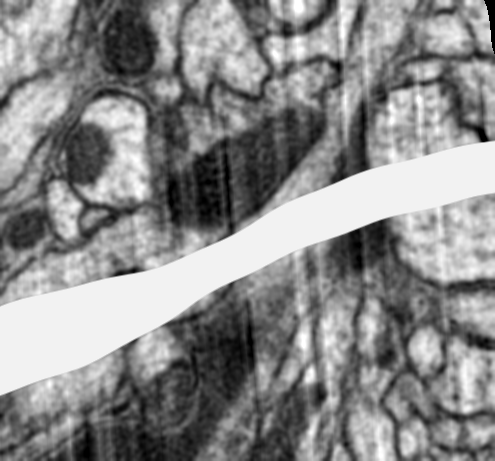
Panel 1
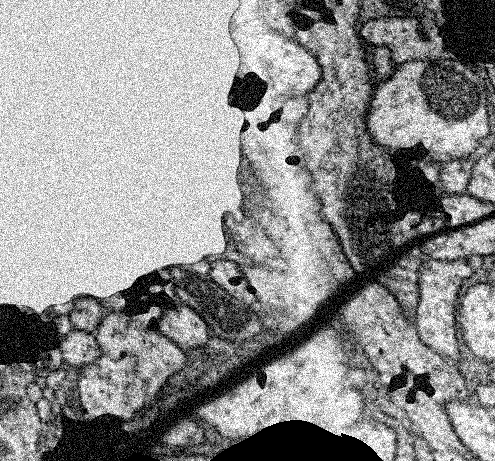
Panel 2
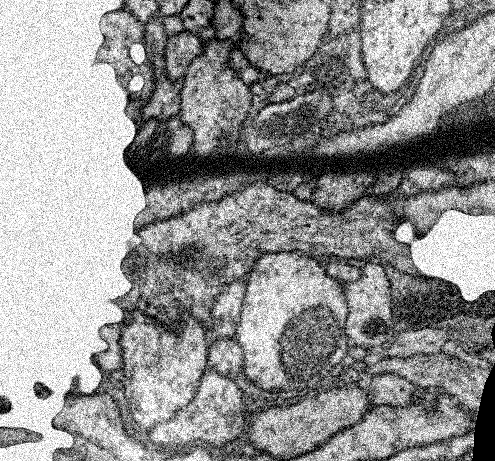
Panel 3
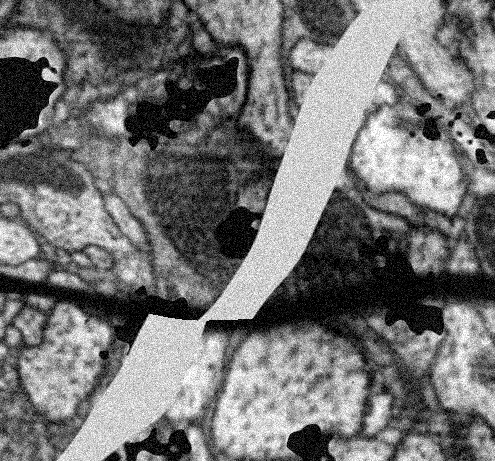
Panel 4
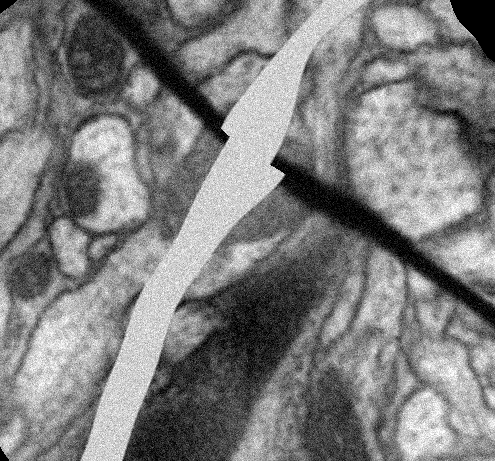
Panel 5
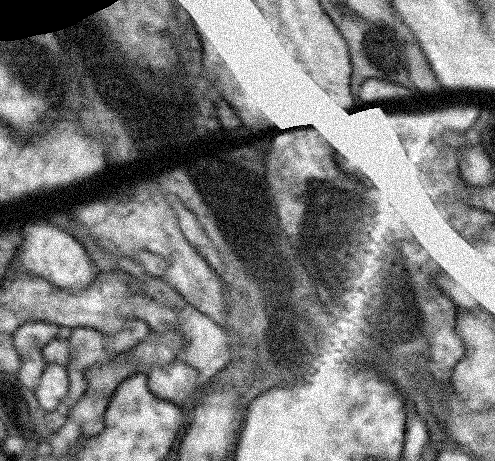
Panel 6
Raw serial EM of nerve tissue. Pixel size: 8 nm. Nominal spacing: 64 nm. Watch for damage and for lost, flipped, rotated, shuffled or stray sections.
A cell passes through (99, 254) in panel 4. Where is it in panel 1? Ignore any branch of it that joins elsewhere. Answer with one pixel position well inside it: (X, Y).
(326, 435)

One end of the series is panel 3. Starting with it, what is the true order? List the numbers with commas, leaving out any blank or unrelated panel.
3, 2, 1, 5, 6, 4

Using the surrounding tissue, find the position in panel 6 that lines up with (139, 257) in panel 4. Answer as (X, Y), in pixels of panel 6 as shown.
(194, 255)

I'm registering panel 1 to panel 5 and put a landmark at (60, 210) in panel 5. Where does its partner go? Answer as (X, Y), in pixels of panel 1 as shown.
(59, 171)

